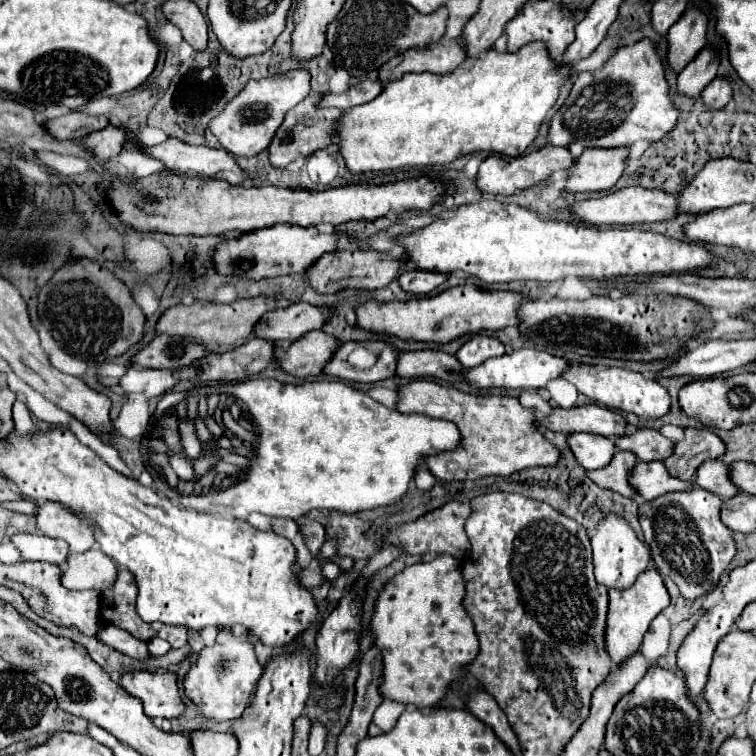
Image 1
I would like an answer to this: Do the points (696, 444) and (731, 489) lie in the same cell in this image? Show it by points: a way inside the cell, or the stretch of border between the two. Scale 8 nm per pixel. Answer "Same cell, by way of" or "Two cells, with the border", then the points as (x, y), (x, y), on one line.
Two cells, with the border (693, 480), (696, 471), (699, 471), (700, 465), (702, 465), (702, 463), (708, 462), (710, 459), (722, 459)

